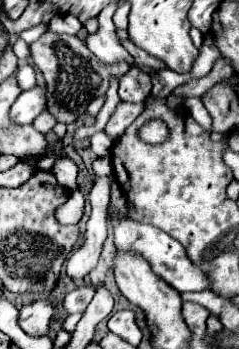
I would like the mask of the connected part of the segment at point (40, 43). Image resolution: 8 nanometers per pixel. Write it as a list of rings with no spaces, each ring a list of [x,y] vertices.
[[[46,31],[38,41],[34,41],[34,45],[30,45],[30,59],[34,69],[46,79],[46,111],[66,125],[78,121],[84,115],[88,103],[94,97],[106,93],[110,75],[120,75],[118,65],[100,63],[78,37],[52,31]]]

